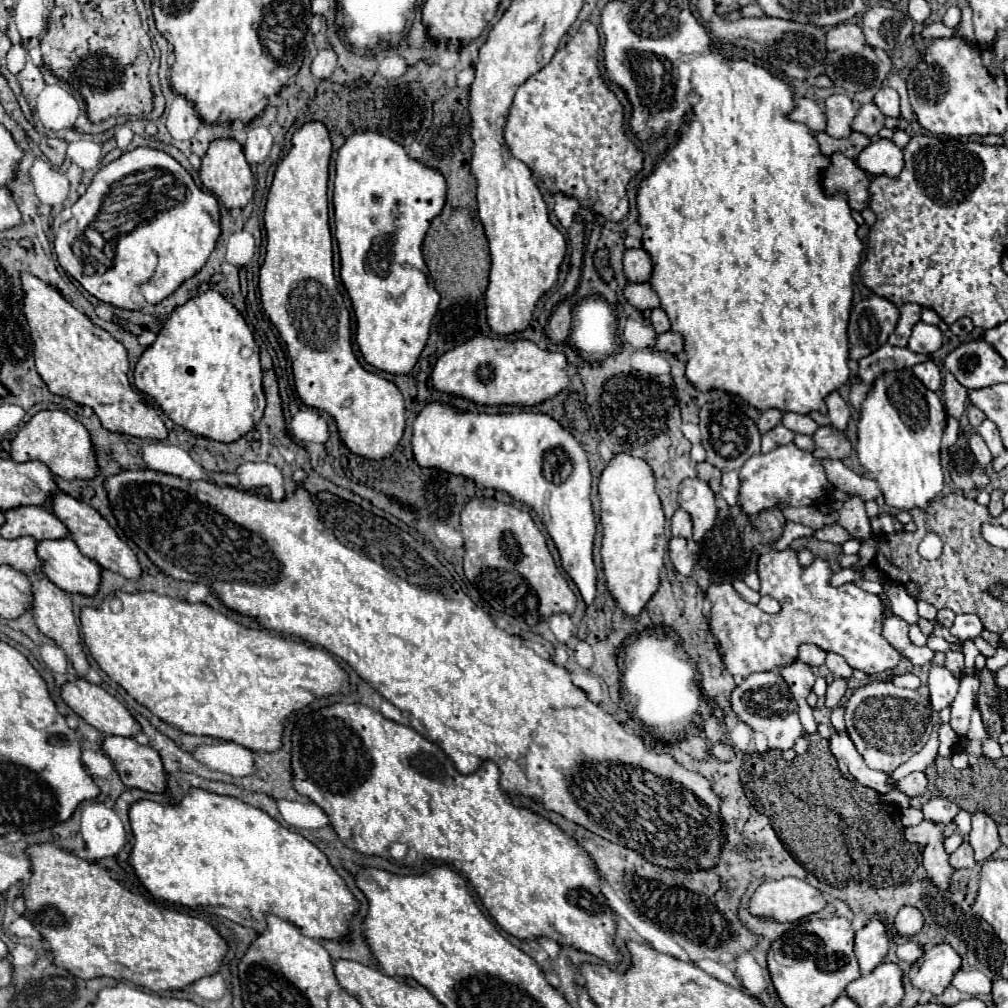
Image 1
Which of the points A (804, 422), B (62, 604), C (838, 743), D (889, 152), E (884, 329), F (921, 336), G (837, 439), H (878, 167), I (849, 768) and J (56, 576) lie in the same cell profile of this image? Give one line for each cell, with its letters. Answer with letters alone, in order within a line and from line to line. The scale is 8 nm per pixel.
A
B
C I
D H
E
F
G
J

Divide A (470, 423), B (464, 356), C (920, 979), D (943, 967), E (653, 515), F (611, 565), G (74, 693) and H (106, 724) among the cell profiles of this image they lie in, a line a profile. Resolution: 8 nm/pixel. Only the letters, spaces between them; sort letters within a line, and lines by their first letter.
A
B
C D
E F
G H

